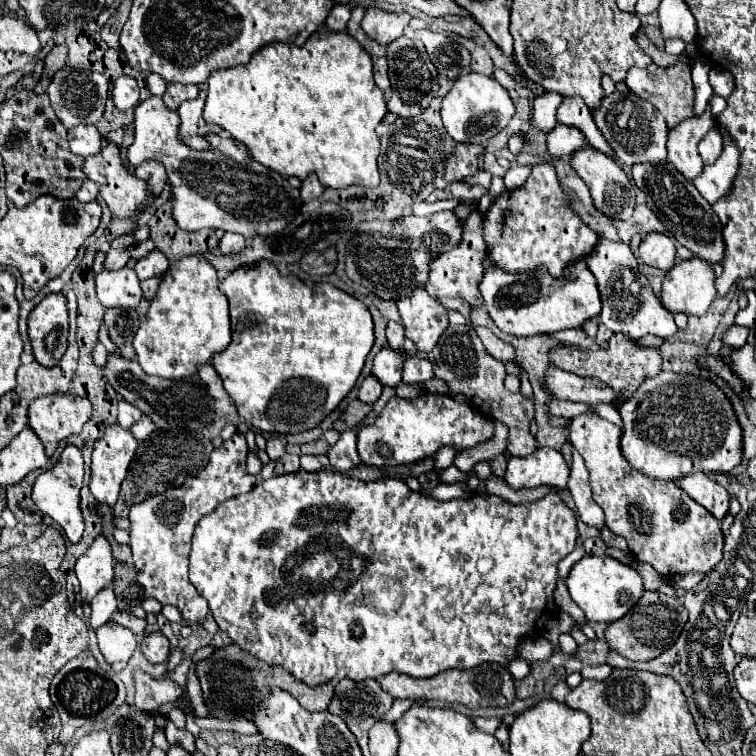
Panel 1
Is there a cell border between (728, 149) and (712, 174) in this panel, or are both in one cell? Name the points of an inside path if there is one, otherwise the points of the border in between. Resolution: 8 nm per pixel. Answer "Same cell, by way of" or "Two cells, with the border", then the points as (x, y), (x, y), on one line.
Same cell, by way of (724, 163)

